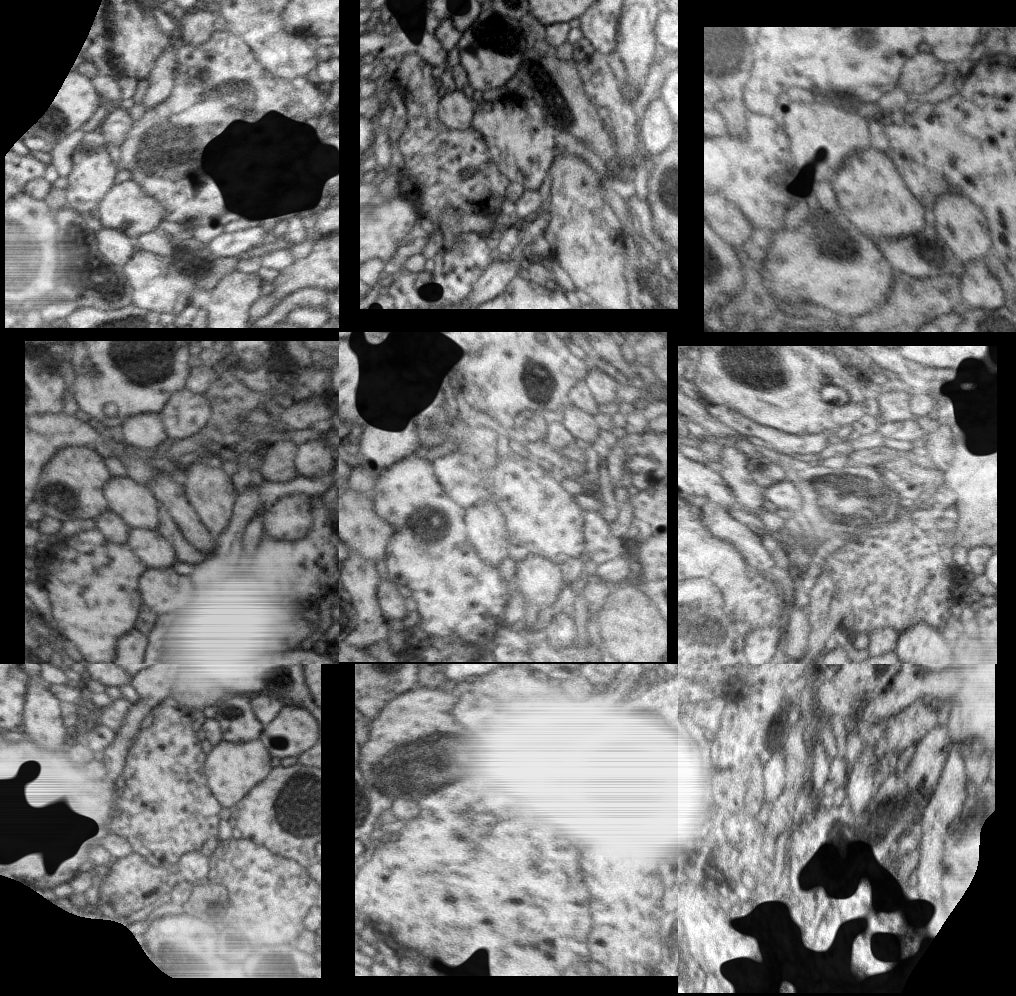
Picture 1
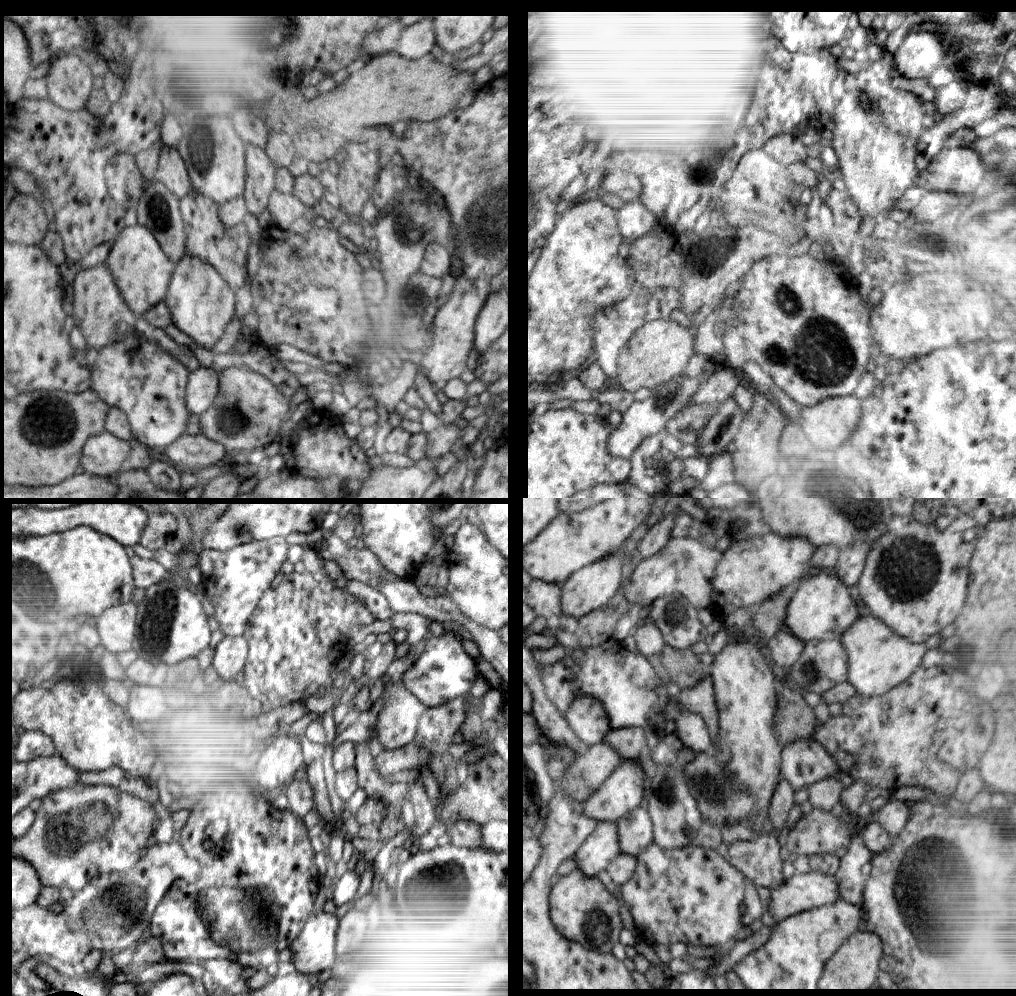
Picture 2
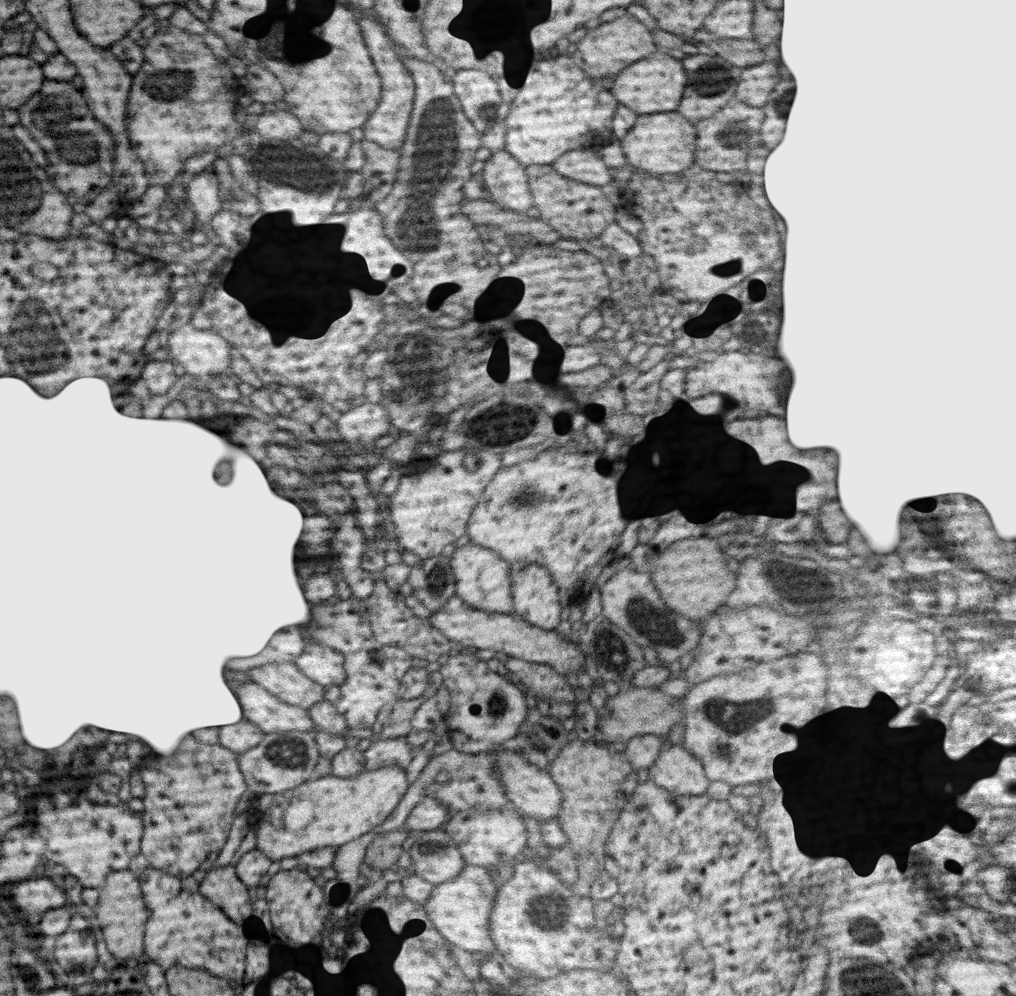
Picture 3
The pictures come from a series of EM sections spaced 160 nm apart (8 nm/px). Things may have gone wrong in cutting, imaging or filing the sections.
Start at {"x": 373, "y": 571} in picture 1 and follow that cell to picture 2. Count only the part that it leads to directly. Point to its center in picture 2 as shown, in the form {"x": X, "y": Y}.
{"x": 684, "y": 565}

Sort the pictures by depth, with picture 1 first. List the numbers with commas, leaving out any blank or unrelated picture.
1, 2, 3

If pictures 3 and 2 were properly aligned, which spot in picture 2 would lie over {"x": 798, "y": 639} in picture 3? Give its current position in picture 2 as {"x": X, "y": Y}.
{"x": 740, "y": 269}

